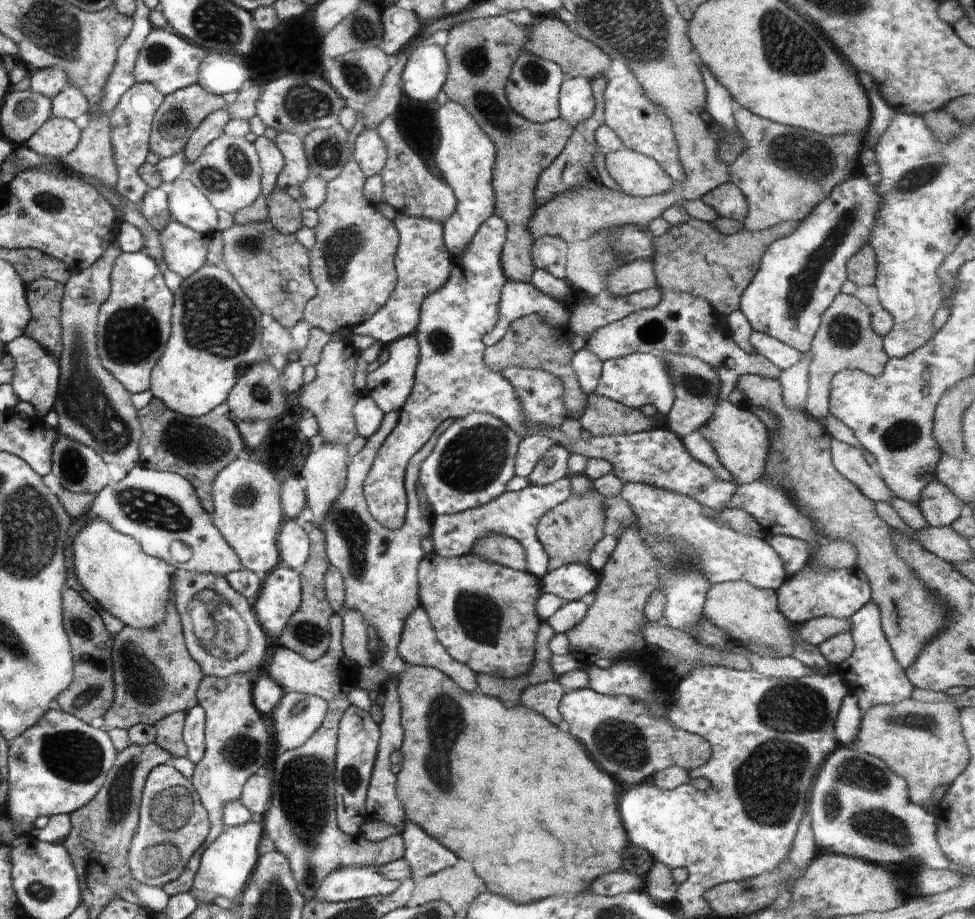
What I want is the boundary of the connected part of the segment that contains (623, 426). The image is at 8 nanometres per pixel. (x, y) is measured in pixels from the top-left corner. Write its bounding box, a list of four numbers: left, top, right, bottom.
[579,394,660,436]

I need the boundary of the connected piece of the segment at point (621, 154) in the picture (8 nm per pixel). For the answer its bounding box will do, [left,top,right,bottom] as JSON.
[605,147,673,199]

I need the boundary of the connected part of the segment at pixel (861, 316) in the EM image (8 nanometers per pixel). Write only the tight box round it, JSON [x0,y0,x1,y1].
[807,293,889,427]

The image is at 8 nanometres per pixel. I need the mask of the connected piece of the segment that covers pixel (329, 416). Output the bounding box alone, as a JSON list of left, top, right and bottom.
[302,339,360,446]

